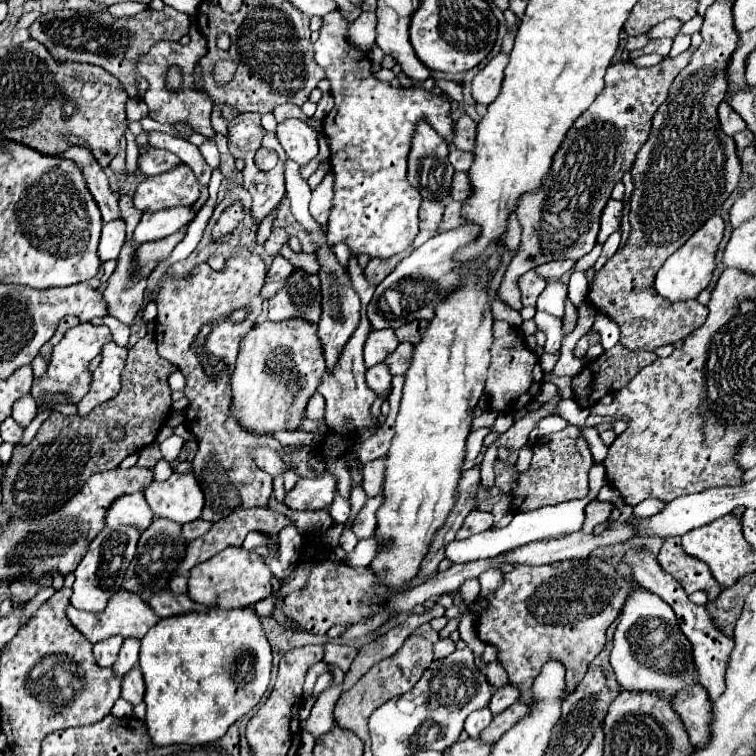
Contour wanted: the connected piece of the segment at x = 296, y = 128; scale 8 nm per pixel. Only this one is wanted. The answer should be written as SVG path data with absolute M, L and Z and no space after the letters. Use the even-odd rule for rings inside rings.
M289 118L277 124L277 138L283 150L287 152L287 156L299 166L305 166L319 152L317 132L311 126L307 126L303 120Z

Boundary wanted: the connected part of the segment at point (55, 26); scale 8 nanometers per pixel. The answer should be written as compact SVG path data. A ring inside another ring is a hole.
M165 6L165 10L161 12L145 8L131 18L111 18L107 10L59 10L41 16L41 20L31 26L31 38L45 44L57 62L81 62L101 66L109 74L119 78L123 90L131 98L141 98L145 94L145 80L141 80L141 76L133 72L133 60L137 60L141 52L147 52L157 40L179 40L187 32L189 16L169 6Z

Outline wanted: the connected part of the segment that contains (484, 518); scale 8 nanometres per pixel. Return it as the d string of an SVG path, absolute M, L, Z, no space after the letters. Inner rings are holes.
M473 510L473 512L465 518L461 530L457 532L457 538L469 538L469 536L473 536L473 534L477 534L477 532L489 530L489 528L493 526L493 522L495 522L495 518L493 518L491 512Z

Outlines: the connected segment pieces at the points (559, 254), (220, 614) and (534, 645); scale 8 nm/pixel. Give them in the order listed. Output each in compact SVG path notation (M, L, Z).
M687 48L679 56L665 58L651 68L637 68L629 62L611 64L607 68L605 88L565 134L565 140L555 152L541 186L523 194L517 202L515 212L523 228L521 252L511 260L499 288L499 296L505 304L515 310L523 308L521 294L517 292L517 280L527 270L563 258L577 262L593 250L599 232L599 216L611 198L613 184L623 178L623 172L631 166L635 154L647 142L657 108L667 98L675 76L685 68L685 64L689 64L693 52L693 48Z
M209 608L209 612L187 612L187 614L179 614L179 616L171 616L171 618L161 618L153 628L149 628L149 632L143 636L141 640L141 658L139 658L139 666L145 678L145 704L147 704L147 714L145 714L145 726L147 732L153 740L153 744L157 746L167 746L167 744L205 744L205 742L213 742L219 740L227 728L237 722L241 716L245 716L265 694L267 686L269 686L269 678L271 678L271 648L261 624L261 616L257 616L255 608L237 608L237 610L221 610L221 608Z
M595 558L585 560L565 560L545 566L515 566L513 572L505 574L505 584L489 596L489 606L477 624L477 634L485 644L499 648L497 660L509 674L509 682L521 688L519 702L529 702L529 688L539 674L541 666L549 660L561 660L567 668L569 692L583 680L591 660L605 648L605 632L619 616L625 598L629 596L631 580L619 576L611 564Z

